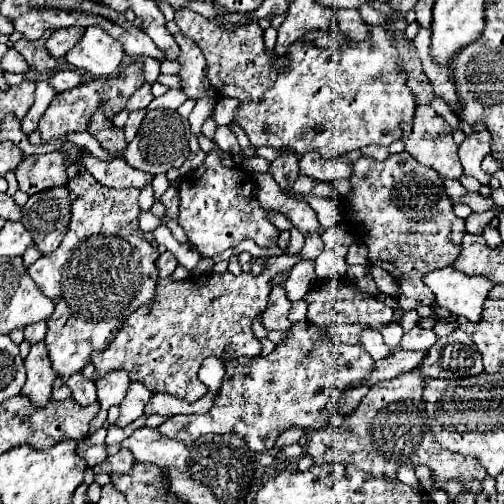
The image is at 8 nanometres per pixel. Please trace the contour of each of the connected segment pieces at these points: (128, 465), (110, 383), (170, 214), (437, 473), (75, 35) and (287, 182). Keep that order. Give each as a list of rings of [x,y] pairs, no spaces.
[[[122,448],[118,454],[108,456],[102,464],[100,464],[100,472],[104,474],[128,474],[132,472],[136,466],[136,458],[132,452],[126,448]]]
[[[110,370],[108,374],[104,374],[98,382],[98,400],[100,400],[100,412],[94,416],[94,420],[90,422],[90,434],[94,430],[98,430],[100,426],[104,426],[106,418],[108,418],[108,408],[114,404],[120,404],[126,396],[128,390],[128,372],[126,370]]]
[[[168,188],[162,196],[160,202],[166,204],[166,214],[162,216],[162,222],[168,222],[170,218],[178,218],[178,190],[176,188]]]
[[[410,370],[392,380],[374,384],[358,408],[344,416],[340,428],[326,426],[312,434],[306,444],[306,454],[314,460],[314,464],[354,464],[366,474],[386,476],[390,482],[398,482],[396,474],[404,464],[414,468],[420,464],[428,466],[432,470],[434,482],[452,482],[452,478],[456,478],[456,482],[468,482],[468,478],[484,480],[486,470],[478,464],[478,460],[444,450],[434,440],[422,402],[422,386],[424,376],[418,370]]]
[[[68,26],[68,28],[60,28],[56,30],[50,40],[48,40],[48,52],[54,56],[54,58],[60,58],[64,56],[84,34],[84,28],[82,26]]]
[[[280,148],[278,152],[280,154],[276,156],[276,160],[270,162],[270,174],[282,190],[288,190],[292,188],[292,182],[296,182],[298,178],[298,156],[296,152],[284,148]]]

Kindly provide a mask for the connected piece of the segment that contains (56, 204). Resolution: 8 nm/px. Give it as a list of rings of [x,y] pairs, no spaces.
[[[50,188],[36,192],[22,206],[22,224],[30,234],[34,234],[34,244],[42,256],[52,254],[62,242],[70,216],[70,198],[68,190]]]

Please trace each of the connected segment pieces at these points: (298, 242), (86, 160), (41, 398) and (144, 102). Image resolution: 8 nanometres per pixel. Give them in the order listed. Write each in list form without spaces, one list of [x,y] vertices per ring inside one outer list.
[[[290,228],[290,246],[288,246],[288,252],[296,254],[296,252],[302,250],[302,246],[304,246],[304,236],[300,234],[300,230]]]
[[[84,152],[80,162],[86,166],[90,174],[96,176],[96,180],[100,180],[100,184],[106,184],[110,188],[142,188],[152,180],[152,174],[128,166],[122,158],[102,162],[94,158],[90,152]]]
[[[38,342],[30,348],[30,354],[24,360],[26,370],[28,370],[28,380],[22,386],[22,396],[26,396],[34,408],[48,404],[52,396],[52,384],[56,374],[52,372],[48,350],[44,342]]]
[[[144,84],[142,88],[138,88],[134,94],[132,94],[132,98],[128,100],[128,106],[126,106],[126,110],[128,112],[134,112],[134,110],[144,110],[150,102],[152,102],[152,92],[150,92],[150,84]]]

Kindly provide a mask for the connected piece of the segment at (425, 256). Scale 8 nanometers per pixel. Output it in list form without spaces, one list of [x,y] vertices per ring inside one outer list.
[[[400,152],[400,154],[390,154],[382,162],[372,158],[358,158],[352,164],[352,174],[350,174],[352,190],[346,196],[346,222],[352,234],[356,236],[356,240],[360,244],[366,244],[368,262],[372,266],[384,268],[388,274],[394,276],[394,280],[400,282],[400,298],[420,300],[432,306],[434,294],[420,278],[430,270],[454,264],[456,256],[460,254],[460,242],[466,228],[464,228],[464,220],[452,212],[452,202],[448,200],[440,178],[420,178],[418,174],[416,178],[408,178],[408,176],[402,178],[402,162],[406,160],[412,158],[406,152]]]

